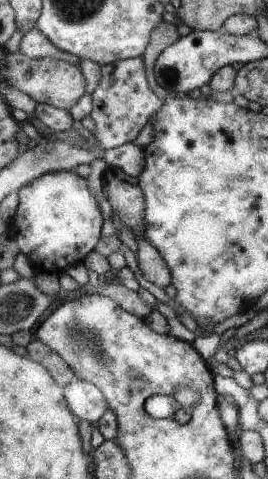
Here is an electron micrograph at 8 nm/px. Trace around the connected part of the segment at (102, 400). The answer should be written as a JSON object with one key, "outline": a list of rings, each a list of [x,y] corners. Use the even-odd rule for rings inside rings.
{"outline":[[[75,379],[65,387],[67,403],[79,420],[96,423],[106,409],[111,409],[104,392],[89,381]]]}

